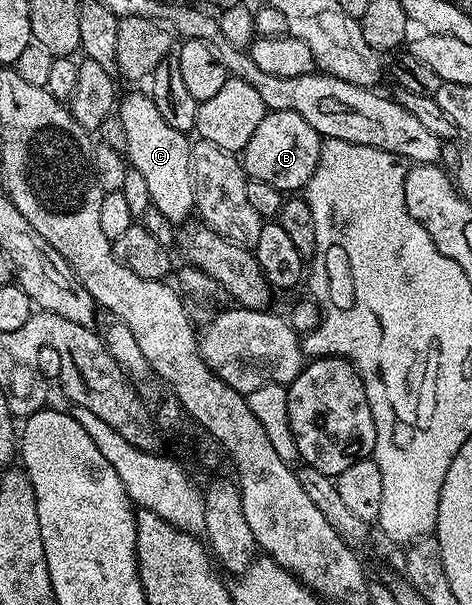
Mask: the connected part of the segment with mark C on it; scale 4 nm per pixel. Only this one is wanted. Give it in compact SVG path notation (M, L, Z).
M146 92L122 94L117 105L119 125L123 128L123 141L127 144L125 157L130 168L141 171L149 186L149 199L154 209L165 219L182 223L195 209L195 192L191 178L191 146L188 134L169 127L157 111L157 103Z

